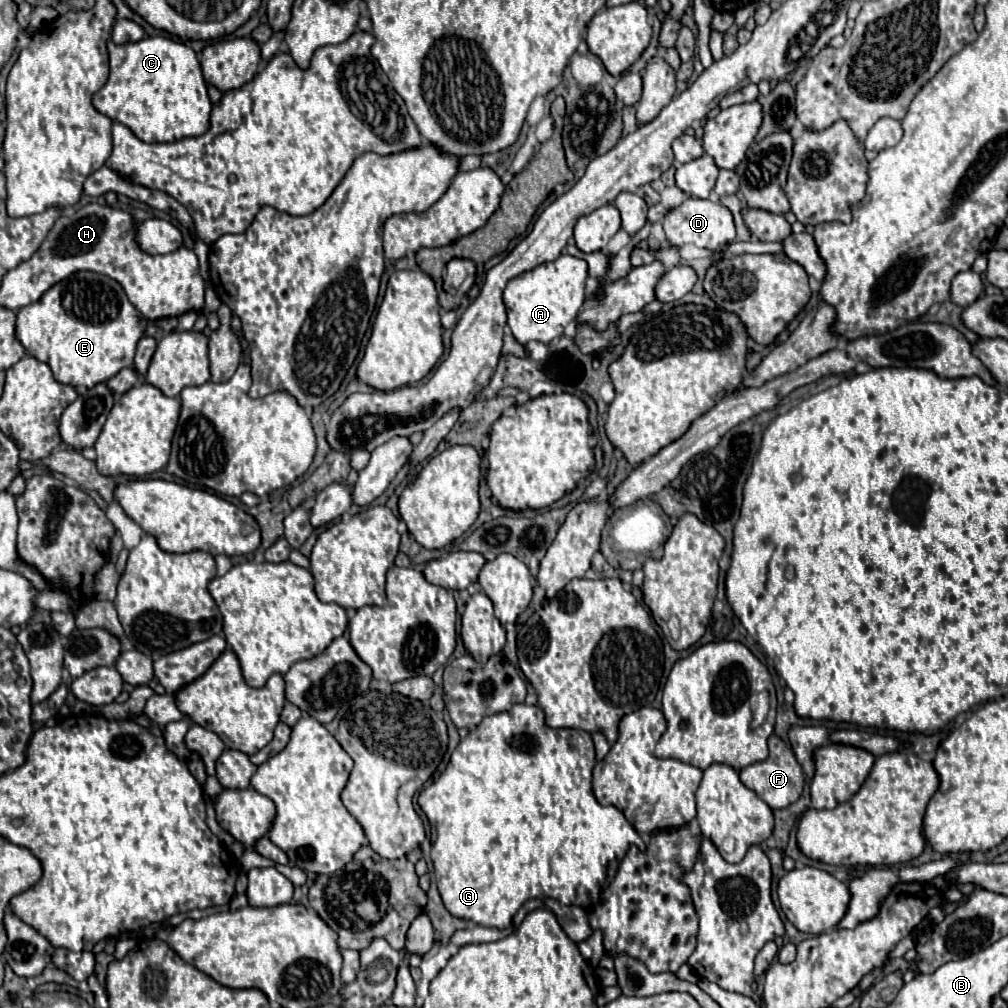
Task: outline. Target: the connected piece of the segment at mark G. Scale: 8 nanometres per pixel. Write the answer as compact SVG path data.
M517 704L509 712L483 718L483 722L477 728L473 728L467 738L459 742L445 772L431 786L423 788L419 796L419 806L431 822L431 860L435 868L437 888L449 914L453 914L455 918L473 920L481 926L503 930L511 926L513 916L529 898L555 898L565 906L589 908L593 904L593 896L589 888L595 888L595 886L605 888L609 882L613 882L613 874L617 874L617 866L621 864L621 858L625 858L629 846L635 844L639 850L647 850L645 840L637 834L637 830L633 830L633 826L629 826L629 822L625 822L625 816L621 814L621 810L617 810L615 806L601 806L597 798L593 796L591 772L593 772L595 762L597 762L595 748L593 748L593 740L589 732L569 730L569 728L563 728L563 730L549 728L545 724L543 710L539 706L527 706L527 704Z

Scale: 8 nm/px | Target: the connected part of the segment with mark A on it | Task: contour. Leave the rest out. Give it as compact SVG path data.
M561 254L557 260L545 262L513 278L503 292L503 302L507 308L507 326L515 340L525 346L531 340L549 344L551 340L561 338L565 326L577 318L585 302L585 280L587 262L569 254Z

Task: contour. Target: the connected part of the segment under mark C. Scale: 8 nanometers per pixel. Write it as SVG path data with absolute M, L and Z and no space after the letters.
M155 36L125 46L117 46L109 40L107 49L111 56L111 74L107 84L93 96L93 106L101 114L109 116L113 122L125 124L143 142L177 142L187 136L201 136L209 130L209 110L213 110L213 104L207 94L201 64L191 48L171 38Z

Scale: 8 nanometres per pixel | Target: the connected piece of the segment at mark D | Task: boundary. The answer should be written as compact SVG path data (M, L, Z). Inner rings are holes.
M687 198L681 206L673 208L665 216L663 228L665 228L667 240L673 246L695 244L697 248L707 248L711 252L717 252L725 244L731 244L735 240L735 224L733 224L733 214L729 214L729 208L701 198Z

